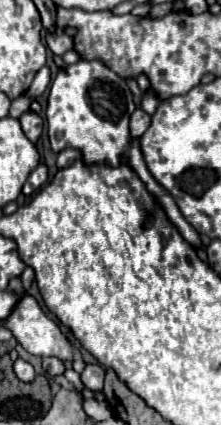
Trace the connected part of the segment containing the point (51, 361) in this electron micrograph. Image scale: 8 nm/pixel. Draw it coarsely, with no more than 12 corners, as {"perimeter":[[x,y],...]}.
{"perimeter":[[42,358],[42,368],[50,376],[64,374],[58,358]]}

